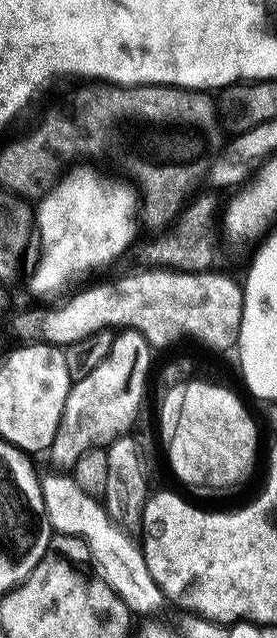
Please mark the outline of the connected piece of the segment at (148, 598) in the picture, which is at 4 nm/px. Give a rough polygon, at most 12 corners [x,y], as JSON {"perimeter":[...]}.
{"perimeter":[[43,476],[51,530],[79,533],[130,608],[160,602],[139,542],[73,476]]}

